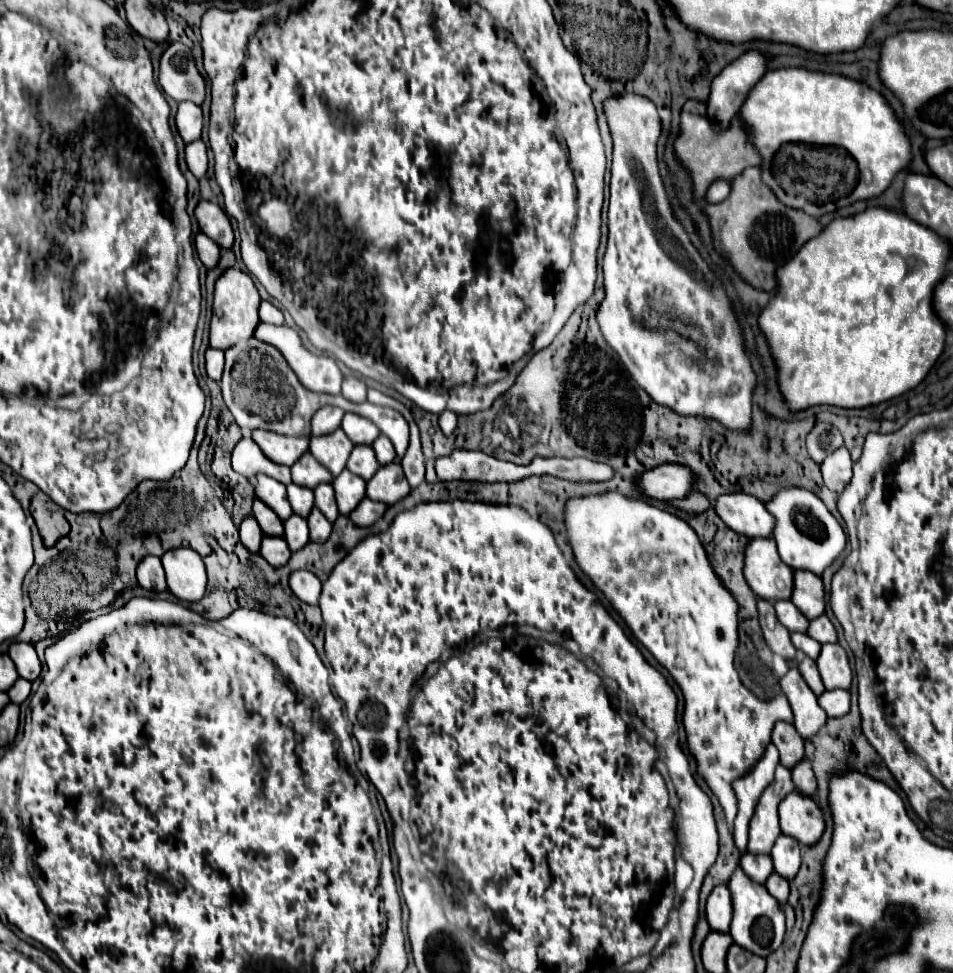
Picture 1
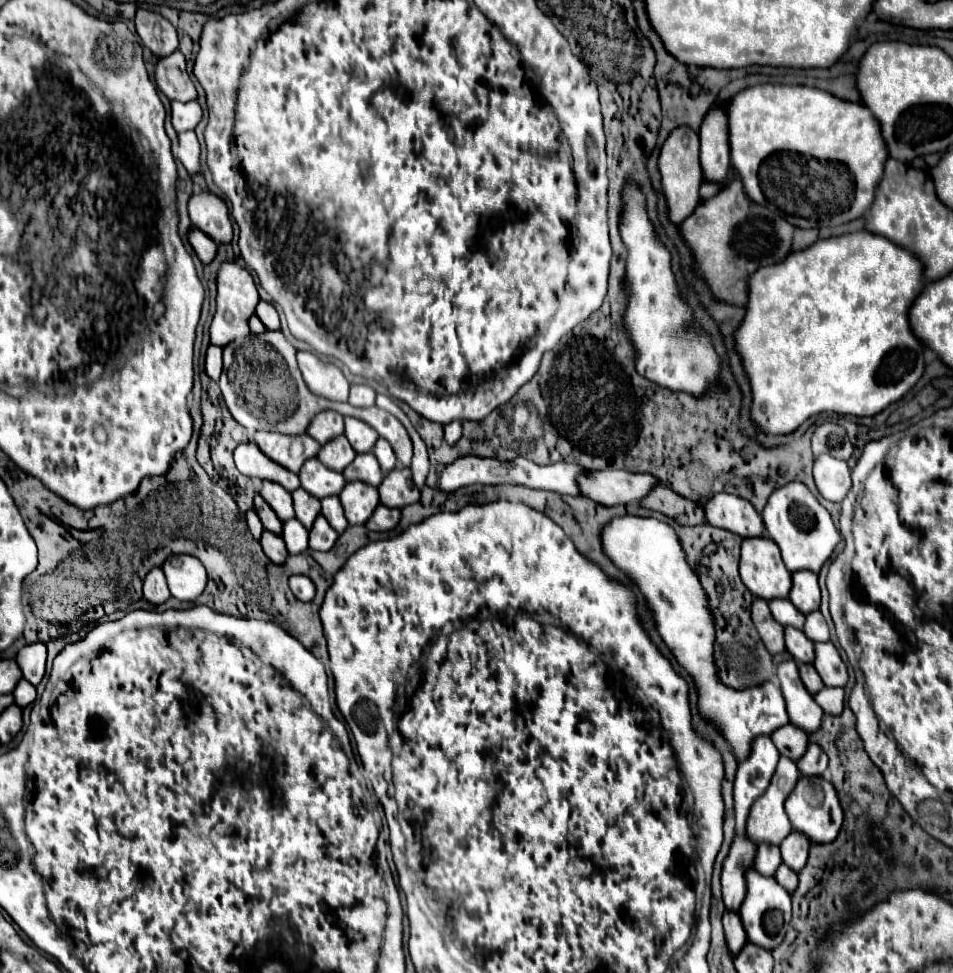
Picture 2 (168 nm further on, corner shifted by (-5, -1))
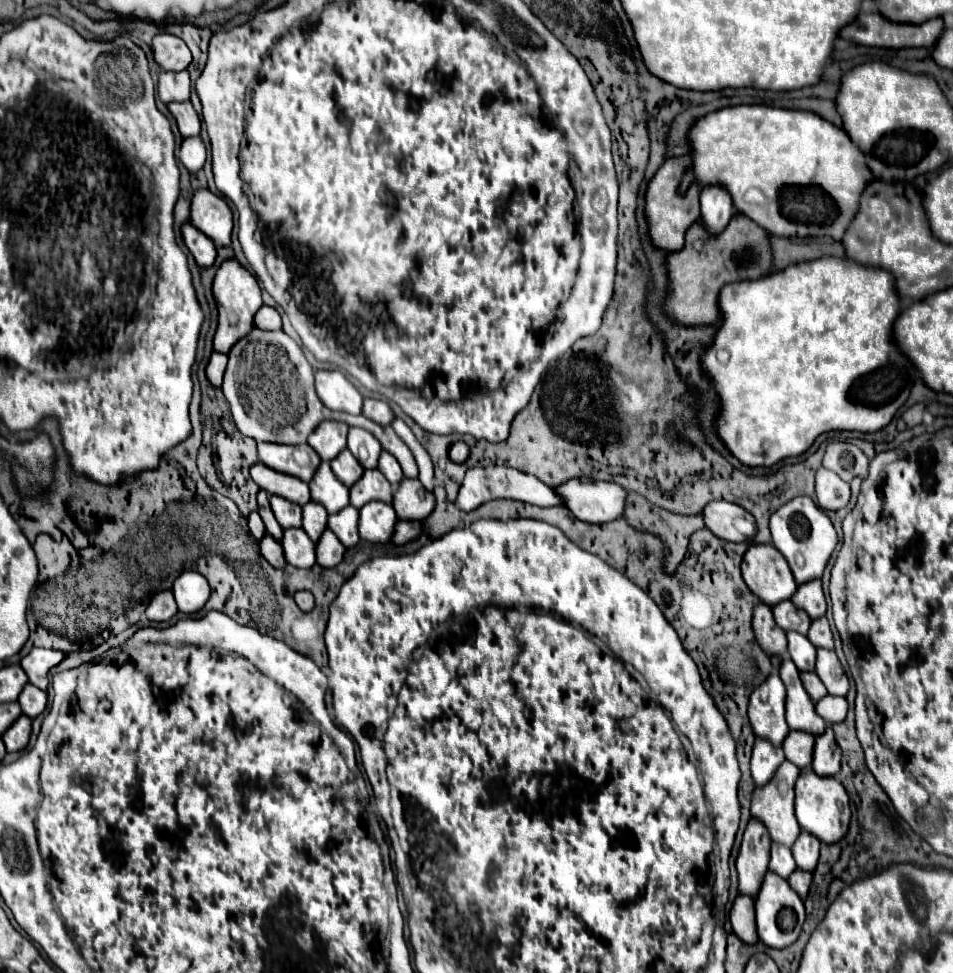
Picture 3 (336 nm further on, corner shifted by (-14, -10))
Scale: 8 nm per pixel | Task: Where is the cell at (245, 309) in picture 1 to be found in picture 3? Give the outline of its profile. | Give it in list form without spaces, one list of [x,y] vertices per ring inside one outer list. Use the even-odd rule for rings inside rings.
[[[226,260],[214,278],[214,298],[218,304],[218,330],[214,336],[214,350],[228,354],[232,344],[242,340],[242,336],[250,334],[250,328],[254,328],[254,314],[262,306],[262,290],[258,286],[258,280],[242,266],[238,260]]]

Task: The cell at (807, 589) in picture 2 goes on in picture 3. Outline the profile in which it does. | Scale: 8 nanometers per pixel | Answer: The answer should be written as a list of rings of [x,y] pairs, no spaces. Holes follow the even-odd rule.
[[[810,580],[802,586],[798,586],[796,594],[792,596],[792,602],[798,608],[802,608],[812,620],[822,618],[826,614],[826,598],[824,598],[820,580]]]

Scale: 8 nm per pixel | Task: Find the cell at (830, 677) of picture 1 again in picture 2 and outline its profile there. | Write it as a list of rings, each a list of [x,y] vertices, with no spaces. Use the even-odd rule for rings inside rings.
[[[831,641],[815,643],[815,661],[813,667],[817,669],[819,677],[827,687],[845,687],[849,675],[847,667],[839,657],[839,651]]]

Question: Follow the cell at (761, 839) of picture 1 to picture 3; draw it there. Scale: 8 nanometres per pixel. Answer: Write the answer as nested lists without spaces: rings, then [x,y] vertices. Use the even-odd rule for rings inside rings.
[[[786,760],[776,770],[774,778],[766,786],[756,788],[752,794],[752,808],[750,808],[752,816],[766,826],[766,830],[772,836],[772,842],[778,842],[786,848],[790,848],[794,844],[794,840],[800,836],[800,826],[794,816],[794,784],[796,784],[798,776],[800,776],[800,768],[794,768],[794,764],[790,764]]]

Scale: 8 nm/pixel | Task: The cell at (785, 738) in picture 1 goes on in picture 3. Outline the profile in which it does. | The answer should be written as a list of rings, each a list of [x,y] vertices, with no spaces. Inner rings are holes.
[[[790,732],[782,744],[786,760],[796,764],[798,768],[810,766],[812,750],[814,750],[814,736],[808,732]]]

